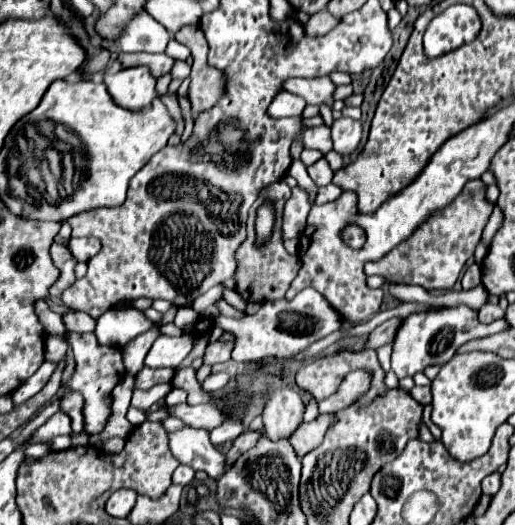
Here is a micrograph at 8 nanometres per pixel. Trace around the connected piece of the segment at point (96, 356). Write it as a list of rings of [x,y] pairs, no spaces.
[[[65,333],[65,341],[69,341],[73,355],[75,355],[75,373],[73,377],[65,383],[65,389],[77,391],[83,395],[83,417],[85,417],[85,431],[87,433],[101,433],[105,427],[107,417],[111,415],[111,391],[117,385],[117,381],[123,377],[125,367],[123,367],[123,359],[121,359],[121,349],[109,347],[109,345],[101,345],[95,337],[95,333]]]

